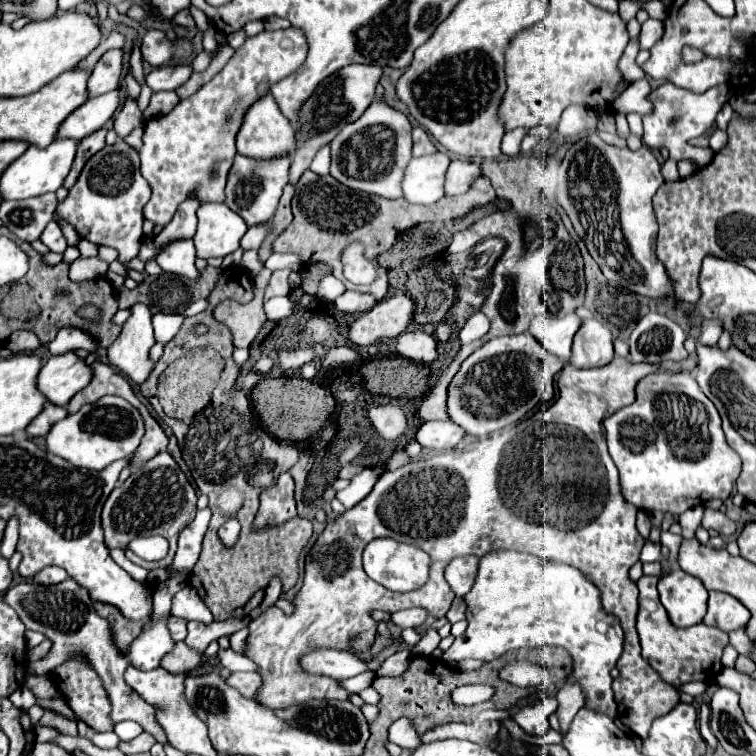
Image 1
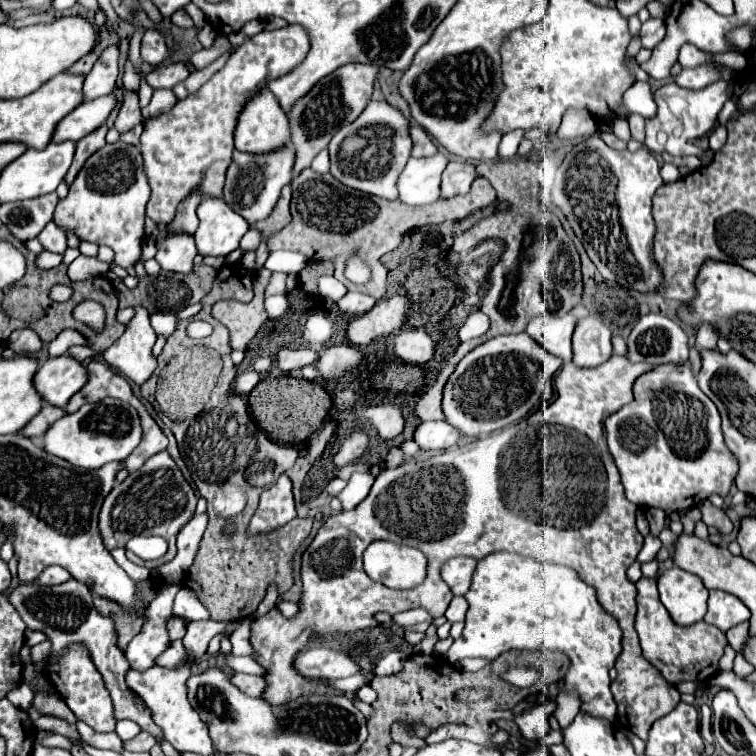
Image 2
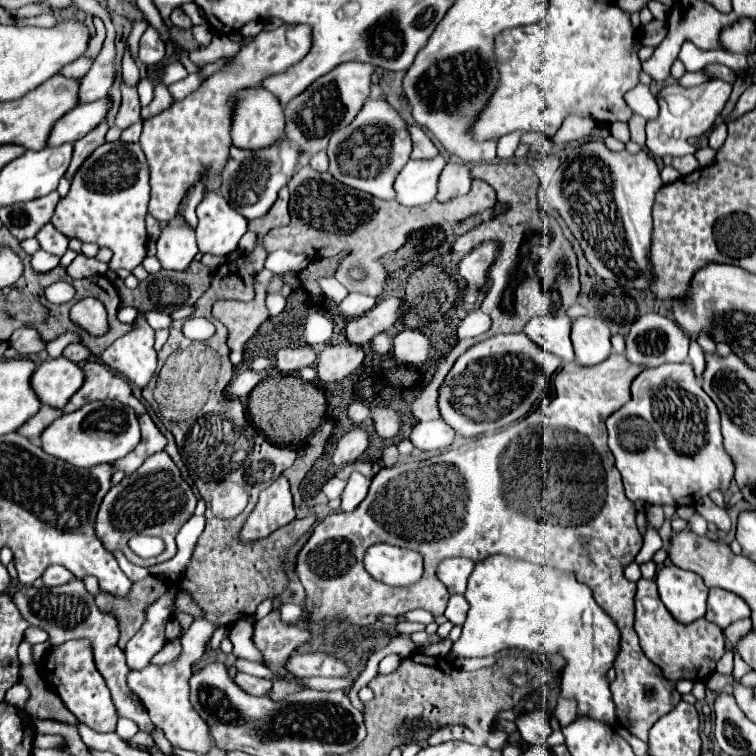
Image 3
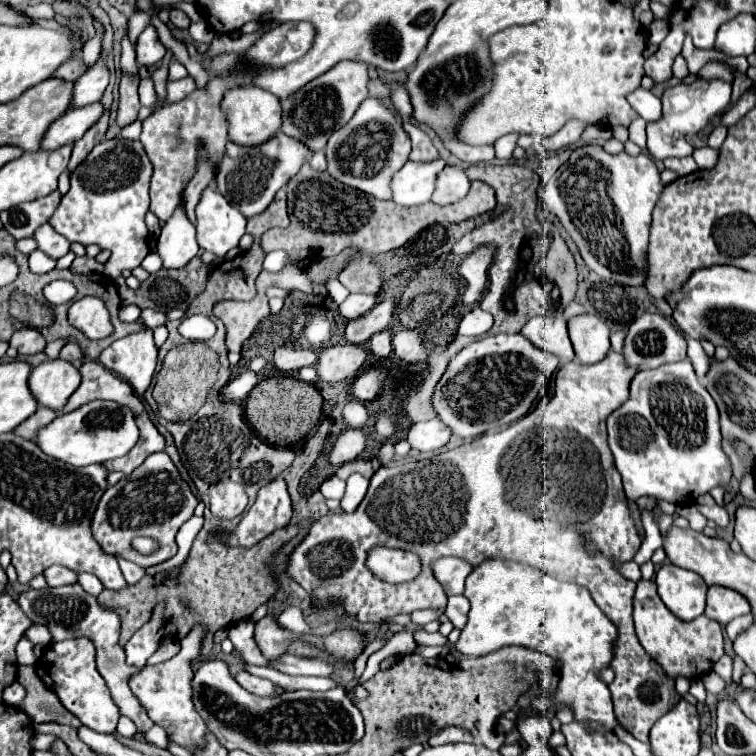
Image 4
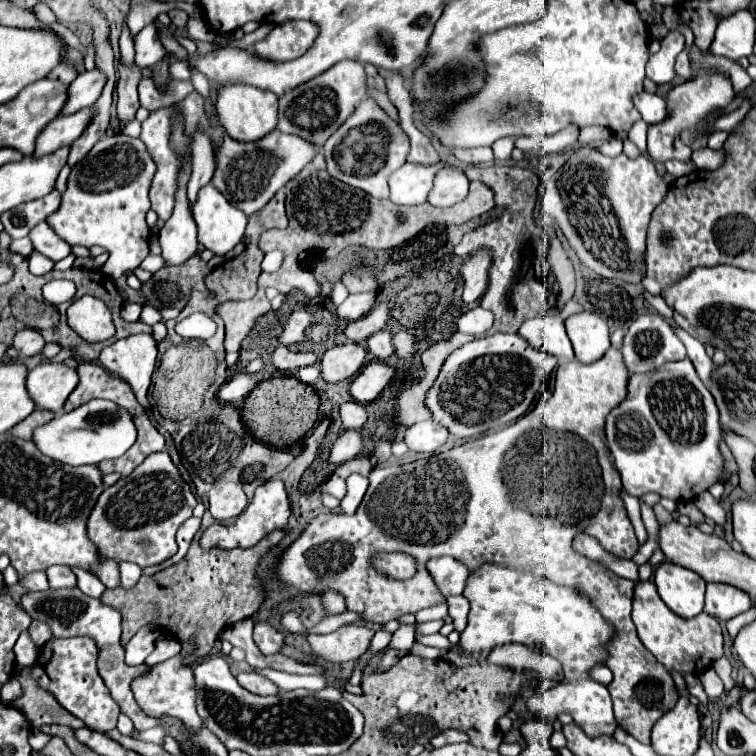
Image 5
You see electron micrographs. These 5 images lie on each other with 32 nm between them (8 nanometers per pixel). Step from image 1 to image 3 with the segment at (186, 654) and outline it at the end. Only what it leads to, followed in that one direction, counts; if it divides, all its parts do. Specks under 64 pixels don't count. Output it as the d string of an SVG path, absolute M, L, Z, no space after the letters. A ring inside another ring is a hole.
M166 640L164 648L152 658L152 664L166 664L166 662L172 662L182 650L180 640Z

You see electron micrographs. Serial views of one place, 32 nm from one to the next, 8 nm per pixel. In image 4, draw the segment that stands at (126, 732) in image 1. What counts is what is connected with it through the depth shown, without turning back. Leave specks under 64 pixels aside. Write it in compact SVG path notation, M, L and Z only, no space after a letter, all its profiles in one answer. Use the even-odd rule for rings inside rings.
M120 716L120 720L118 720L118 732L122 736L126 736L126 738L132 738L136 734L136 726L134 726L134 722L130 718Z

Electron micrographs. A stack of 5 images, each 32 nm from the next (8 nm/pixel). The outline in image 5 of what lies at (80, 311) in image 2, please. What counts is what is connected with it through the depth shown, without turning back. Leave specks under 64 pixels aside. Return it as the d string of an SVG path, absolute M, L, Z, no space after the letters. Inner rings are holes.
M82 296L68 308L68 324L86 342L102 342L114 336L114 322L110 308L94 296Z

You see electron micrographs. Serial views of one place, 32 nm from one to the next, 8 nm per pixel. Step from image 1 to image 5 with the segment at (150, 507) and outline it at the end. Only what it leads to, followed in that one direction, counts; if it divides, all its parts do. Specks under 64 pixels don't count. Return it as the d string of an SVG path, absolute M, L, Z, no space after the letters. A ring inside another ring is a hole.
M166 450L148 456L130 476L106 488L88 516L88 538L96 544L100 558L134 562L140 568L160 564L176 554L176 530L192 516L196 496L178 474Z

